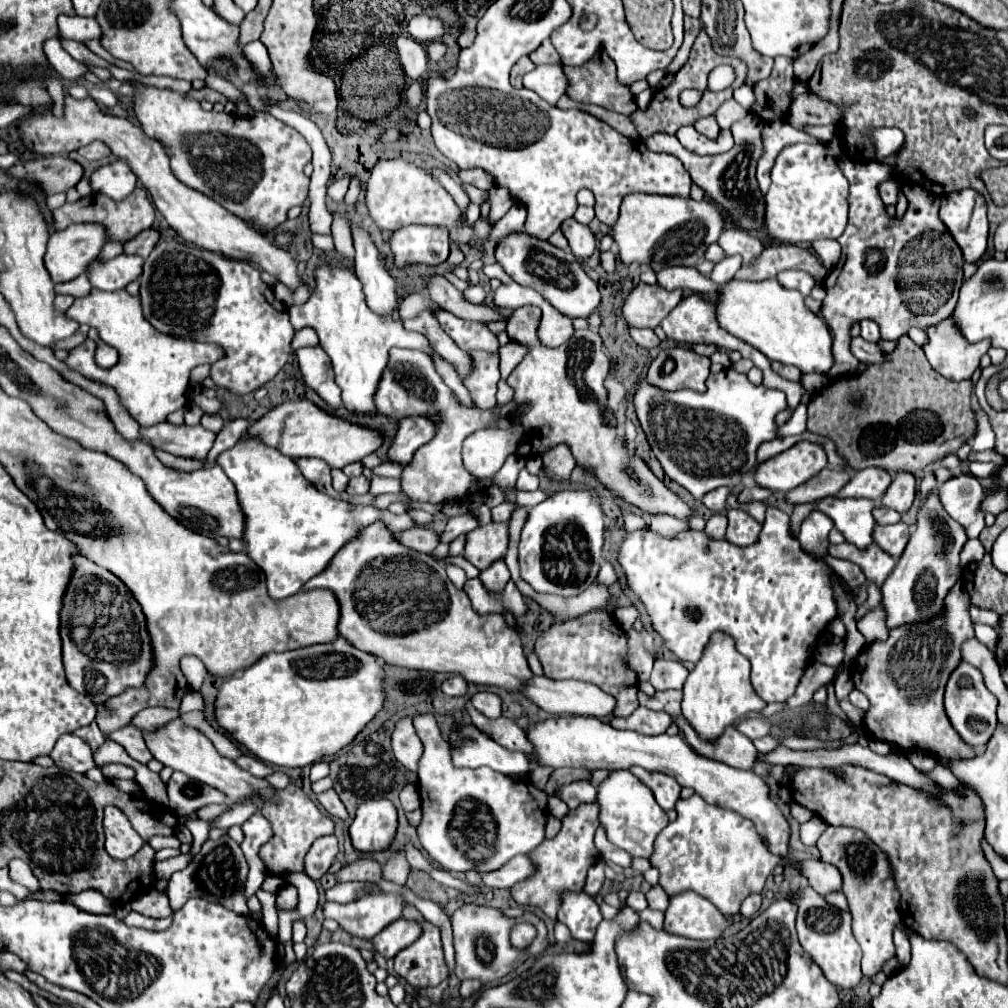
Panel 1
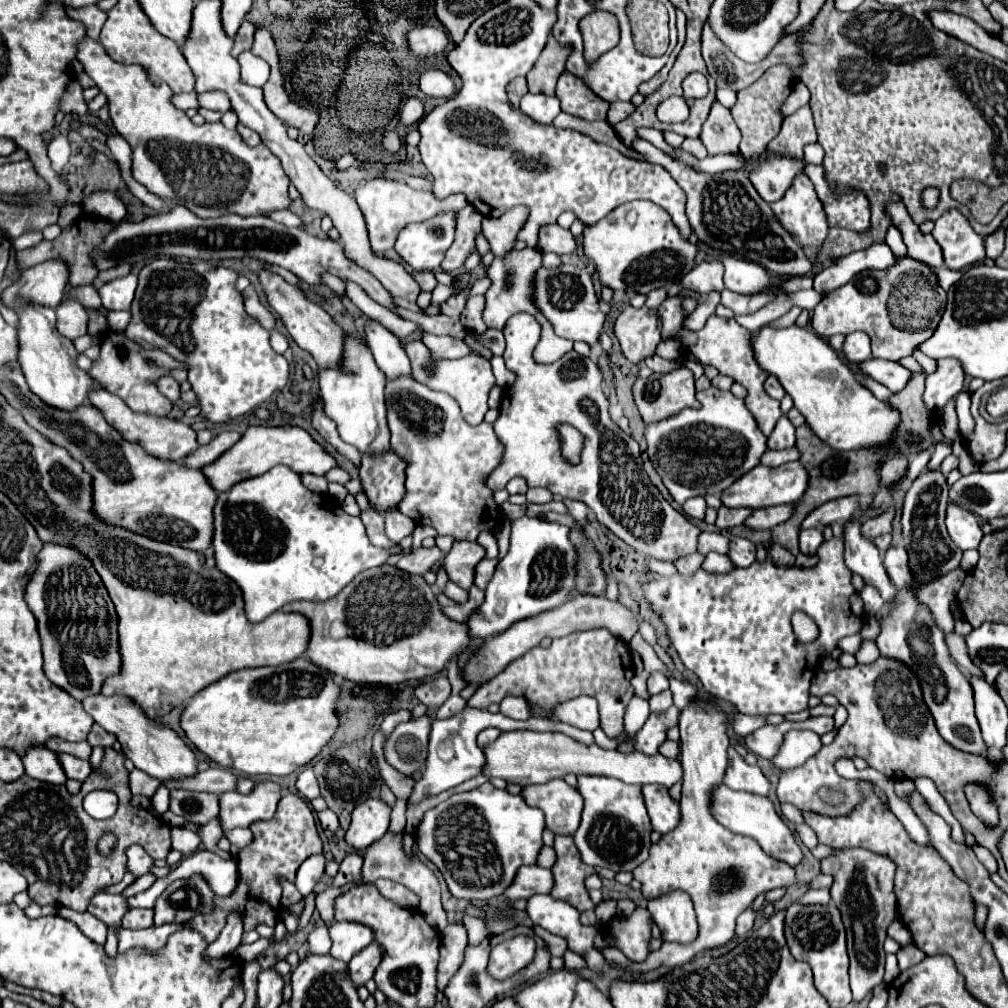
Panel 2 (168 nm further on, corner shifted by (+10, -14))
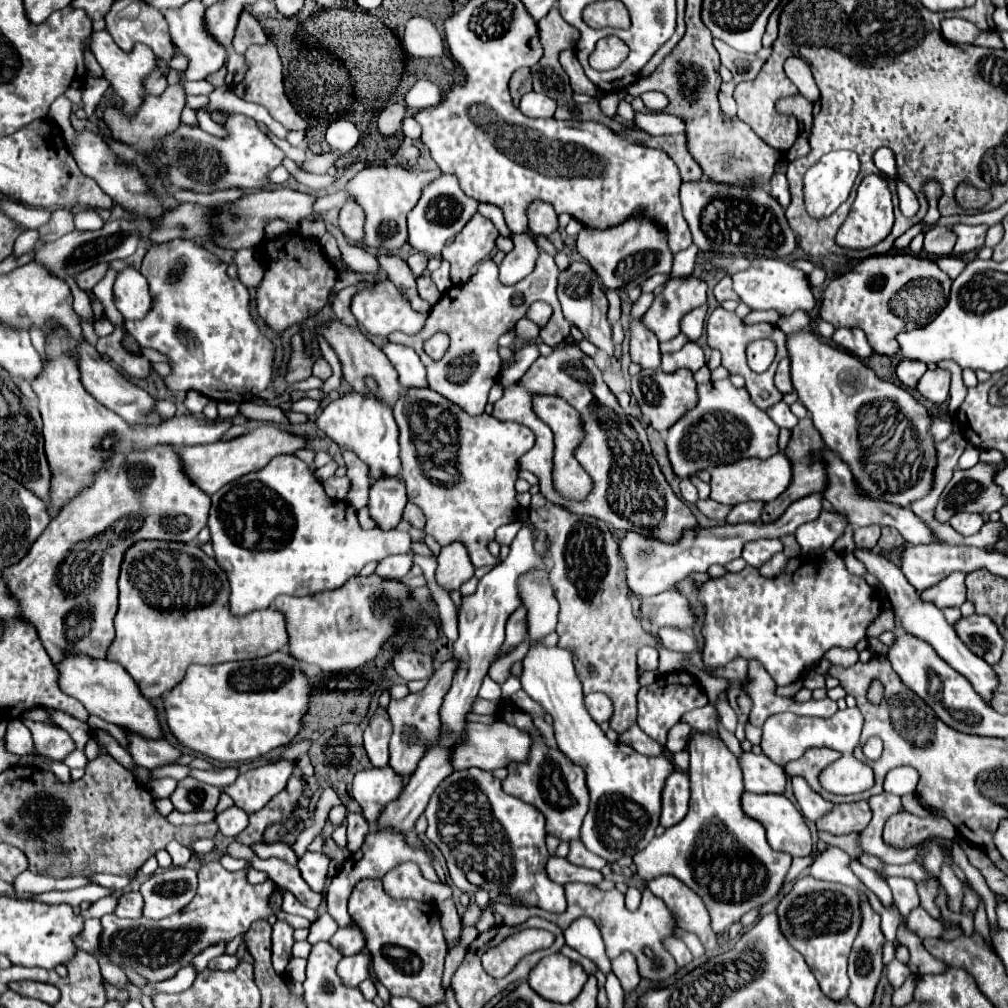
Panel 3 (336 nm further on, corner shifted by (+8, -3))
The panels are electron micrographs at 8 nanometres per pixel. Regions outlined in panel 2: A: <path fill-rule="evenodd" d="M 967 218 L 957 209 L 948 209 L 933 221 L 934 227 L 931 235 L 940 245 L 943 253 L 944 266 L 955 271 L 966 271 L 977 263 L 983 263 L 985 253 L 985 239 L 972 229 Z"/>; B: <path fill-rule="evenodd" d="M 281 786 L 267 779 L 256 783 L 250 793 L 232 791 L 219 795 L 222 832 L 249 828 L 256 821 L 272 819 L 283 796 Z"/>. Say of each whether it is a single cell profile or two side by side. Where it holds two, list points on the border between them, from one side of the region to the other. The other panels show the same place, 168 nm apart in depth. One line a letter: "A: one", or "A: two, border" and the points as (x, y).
A: one
B: one

